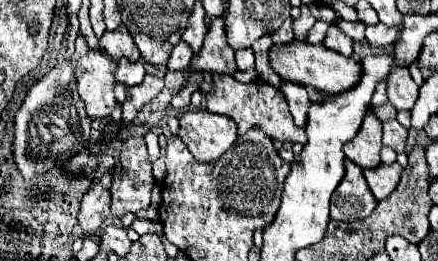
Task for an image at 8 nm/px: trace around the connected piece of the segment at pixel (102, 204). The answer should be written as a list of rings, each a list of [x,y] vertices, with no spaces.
[[[101,184],[91,186],[91,190],[87,190],[87,194],[83,196],[81,212],[79,212],[79,224],[85,230],[91,230],[87,236],[95,238],[97,242],[101,242],[101,240],[93,230],[101,228],[103,220],[109,216],[109,206],[111,206],[111,190],[103,188]]]

